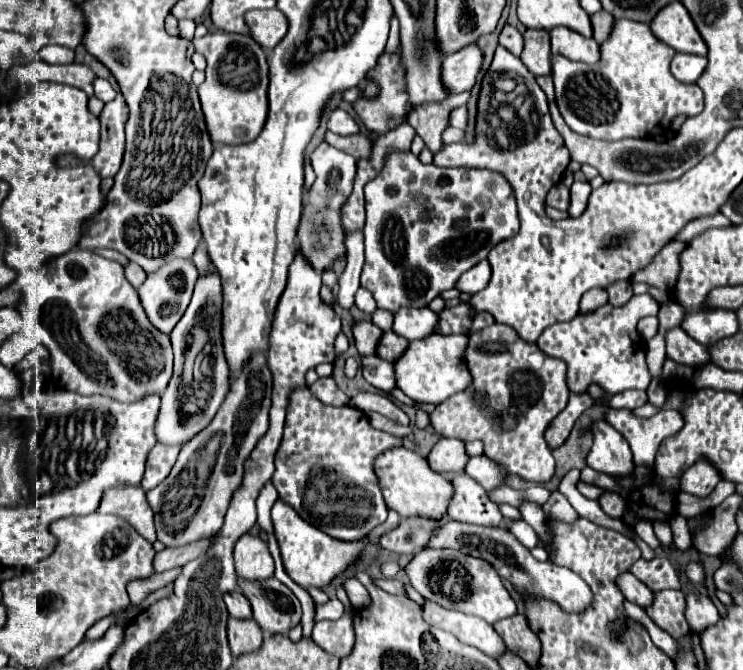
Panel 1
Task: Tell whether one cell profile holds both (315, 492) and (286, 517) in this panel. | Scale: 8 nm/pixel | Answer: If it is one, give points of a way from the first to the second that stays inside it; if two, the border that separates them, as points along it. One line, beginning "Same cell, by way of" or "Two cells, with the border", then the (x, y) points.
Two cells, with the border (278, 497), (290, 504), (306, 522), (309, 522), (312, 526), (321, 530), (324, 534), (328, 534), (333, 539), (342, 540), (342, 542)

